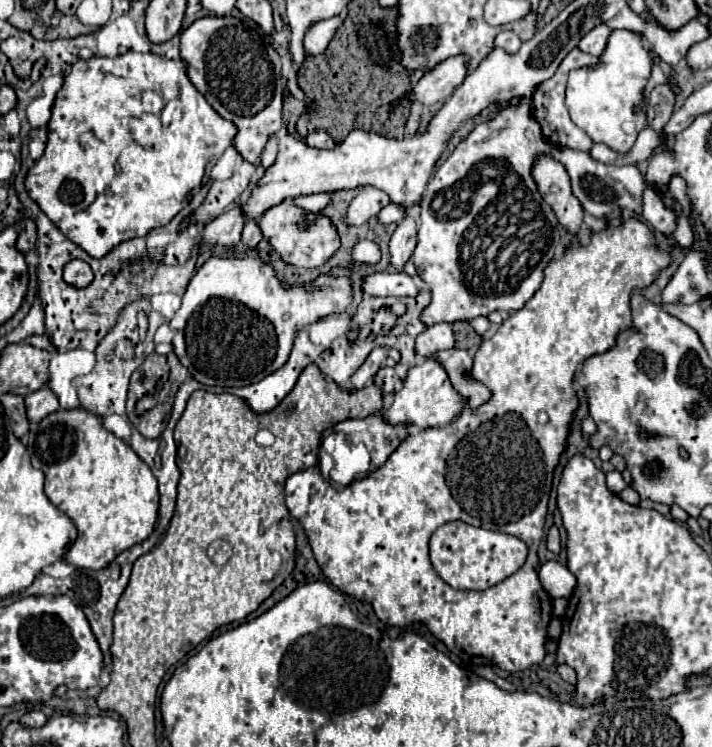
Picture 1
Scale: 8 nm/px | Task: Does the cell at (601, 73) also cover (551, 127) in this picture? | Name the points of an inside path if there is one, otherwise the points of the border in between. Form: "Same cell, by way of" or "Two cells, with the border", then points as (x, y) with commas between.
Two cells, with the border (592, 142), (590, 136), (572, 122), (565, 103), (565, 91), (569, 73), (572, 70), (595, 66), (600, 63), (600, 57)

